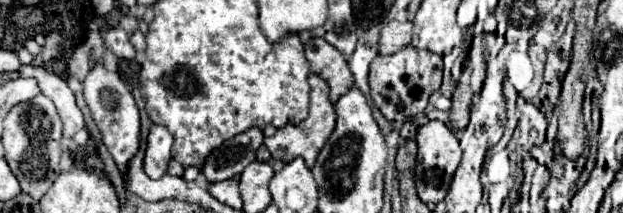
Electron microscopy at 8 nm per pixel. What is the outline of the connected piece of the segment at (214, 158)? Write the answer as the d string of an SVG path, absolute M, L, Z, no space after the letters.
M248 129L218 149L214 149L204 163L202 171L208 181L226 181L234 175L240 175L248 163L256 159L256 151L264 141L264 133L260 129Z

